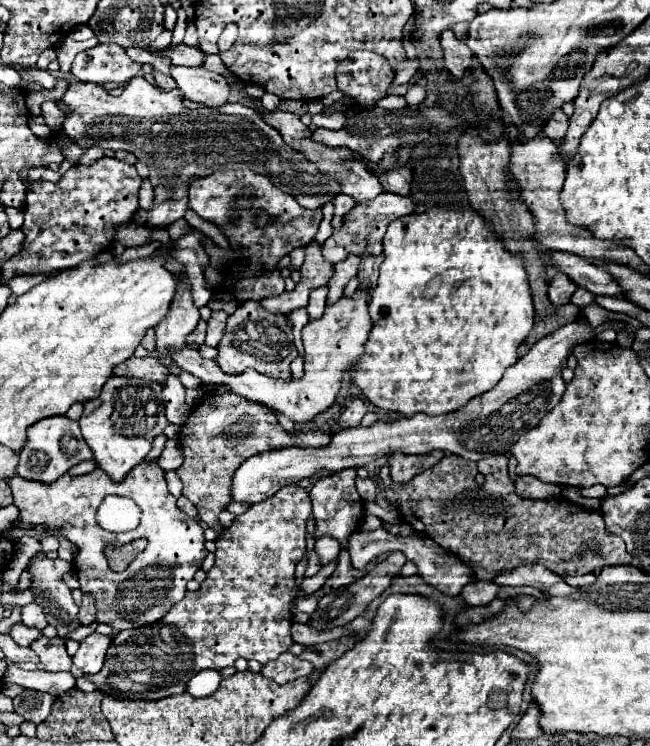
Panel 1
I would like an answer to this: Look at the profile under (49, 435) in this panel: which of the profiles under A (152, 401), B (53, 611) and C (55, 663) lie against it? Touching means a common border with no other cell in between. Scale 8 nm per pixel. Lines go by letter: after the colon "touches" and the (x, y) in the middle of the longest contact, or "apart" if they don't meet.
A: touches (84, 439)
B: apart
C: apart

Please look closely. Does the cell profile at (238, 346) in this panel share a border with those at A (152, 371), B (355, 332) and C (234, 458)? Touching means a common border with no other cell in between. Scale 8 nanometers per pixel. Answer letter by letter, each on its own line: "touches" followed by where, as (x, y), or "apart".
A: apart
B: touches (251, 368)
C: apart

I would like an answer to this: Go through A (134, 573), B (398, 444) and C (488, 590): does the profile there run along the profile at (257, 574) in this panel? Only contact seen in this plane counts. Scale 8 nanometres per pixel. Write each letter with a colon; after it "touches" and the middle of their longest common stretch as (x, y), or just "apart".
A: touches (153, 621)
B: touches (273, 493)
C: apart

